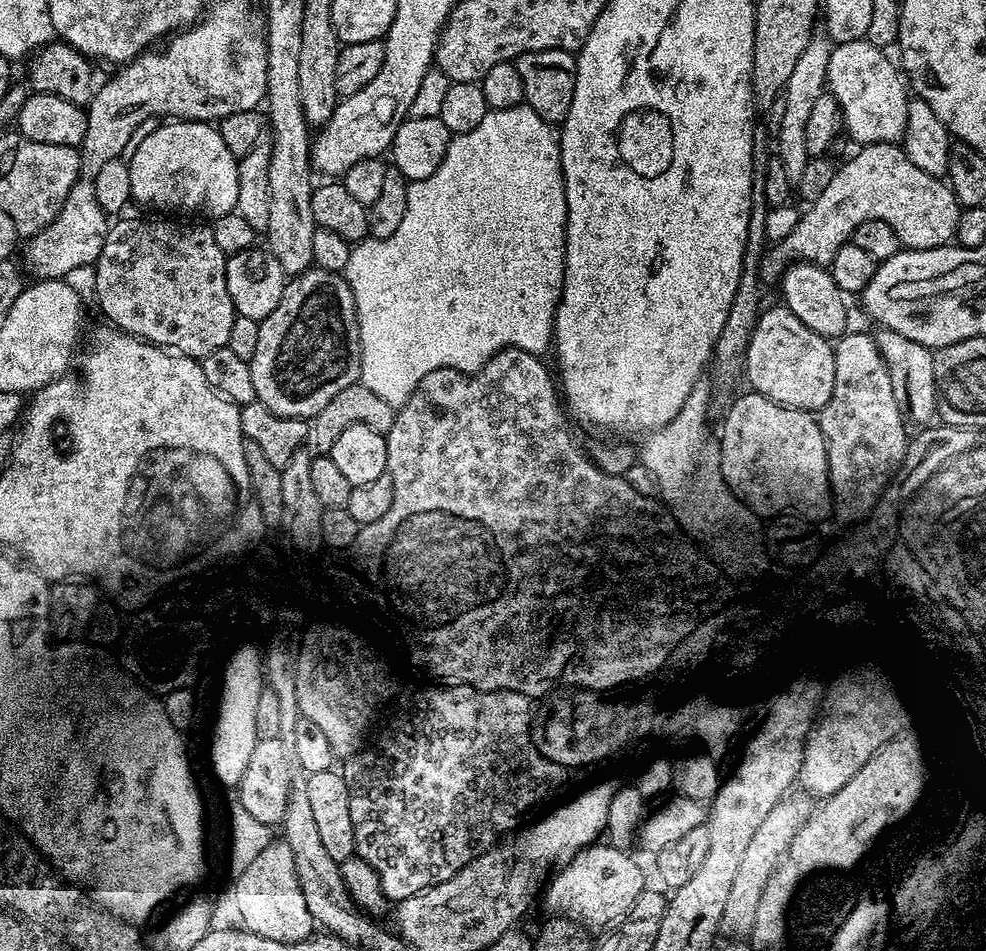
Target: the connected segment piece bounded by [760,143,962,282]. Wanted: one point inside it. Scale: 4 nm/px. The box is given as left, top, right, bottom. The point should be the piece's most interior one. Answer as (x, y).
(880, 182)

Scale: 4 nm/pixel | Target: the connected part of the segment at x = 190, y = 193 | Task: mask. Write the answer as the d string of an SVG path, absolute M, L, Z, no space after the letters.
M186 120L183 122L164 122L153 130L145 141L130 155L127 161L130 170L130 190L135 203L148 208L169 208L172 214L201 212L204 218L215 218L236 211L238 202L237 157L226 150L219 131L211 123Z

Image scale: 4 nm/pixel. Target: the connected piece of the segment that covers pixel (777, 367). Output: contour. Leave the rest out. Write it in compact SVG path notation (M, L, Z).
M783 306L765 307L761 311L748 343L744 370L755 391L791 408L819 410L834 394L833 345Z

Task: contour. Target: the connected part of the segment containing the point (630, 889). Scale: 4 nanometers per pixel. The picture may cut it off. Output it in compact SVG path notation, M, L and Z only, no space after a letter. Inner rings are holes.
M597 842L589 848L584 848L575 857L559 869L560 874L553 878L544 892L544 908L547 915L562 920L572 920L581 924L586 930L592 928L611 929L624 921L636 905L638 898L646 890L644 872L634 857L623 848L613 848L604 842Z

